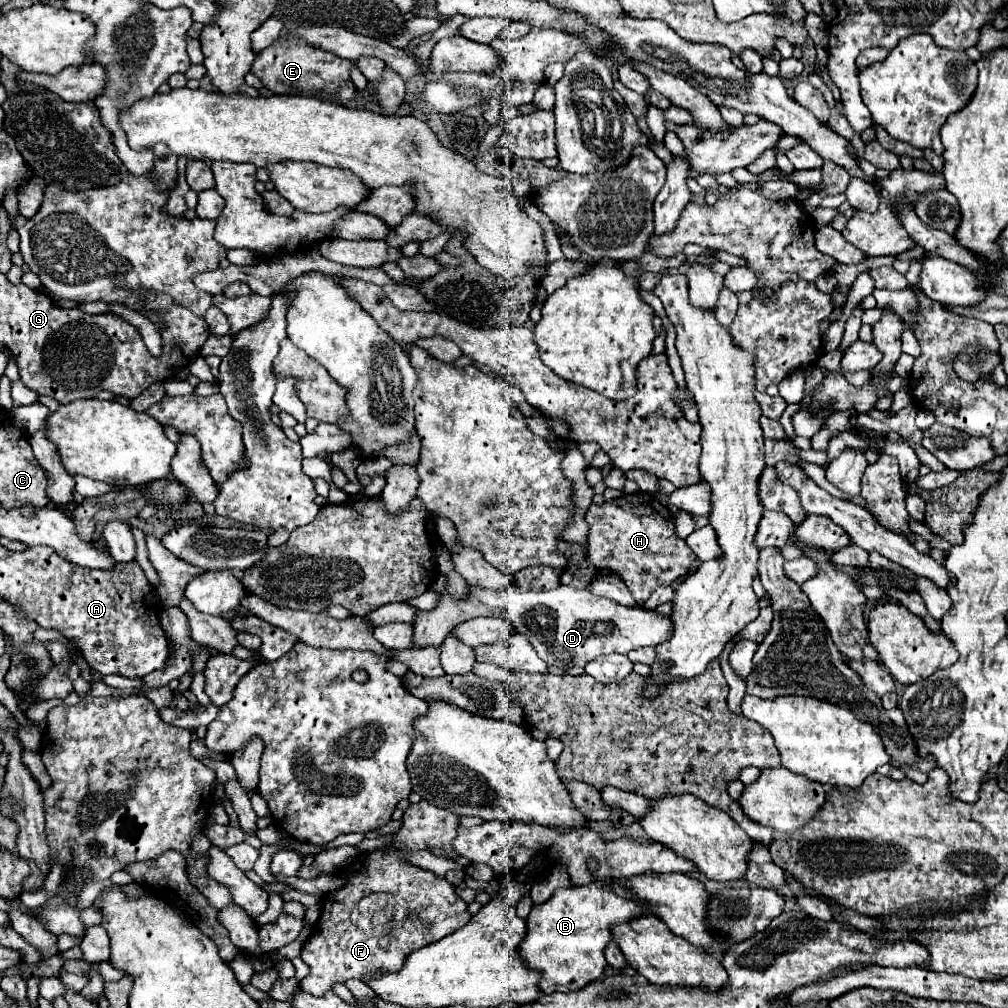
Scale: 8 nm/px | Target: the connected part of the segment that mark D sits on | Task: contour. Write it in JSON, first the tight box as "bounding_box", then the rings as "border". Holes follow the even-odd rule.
{"bounding_box":[415,574,671,670],"border":[[[439,574],[431,584],[431,590],[439,592],[439,604],[423,612],[419,610],[415,616],[415,648],[435,646],[439,648],[453,626],[477,618],[477,616],[497,616],[507,620],[515,632],[523,634],[539,658],[547,666],[559,666],[567,670],[569,666],[585,666],[589,660],[601,654],[627,654],[631,650],[643,646],[655,646],[669,640],[671,634],[671,620],[667,616],[657,616],[645,608],[625,608],[609,598],[601,598],[591,594],[589,590],[577,590],[571,586],[559,586],[555,590],[521,590],[521,588],[503,588],[503,590],[489,590],[469,586],[469,594],[463,600],[457,600],[447,590],[447,578]],[[637,620],[637,626],[631,622]]]}

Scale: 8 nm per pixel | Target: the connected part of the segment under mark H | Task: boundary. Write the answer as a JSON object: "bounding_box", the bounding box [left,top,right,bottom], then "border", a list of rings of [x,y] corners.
{"bounding_box":[587,492,695,604],"border":[[[635,492],[635,494],[623,494],[621,498],[605,502],[601,506],[599,504],[591,504],[591,508],[587,512],[587,522],[591,526],[591,534],[589,534],[589,558],[591,558],[591,562],[597,564],[599,568],[617,572],[625,580],[625,584],[633,592],[633,598],[639,604],[645,598],[649,598],[649,594],[657,586],[673,584],[673,582],[681,580],[683,572],[689,572],[691,564],[695,562],[693,550],[685,544],[685,540],[681,540],[675,534],[675,526],[673,526],[673,518],[671,518],[669,508],[663,506],[651,494]]]}

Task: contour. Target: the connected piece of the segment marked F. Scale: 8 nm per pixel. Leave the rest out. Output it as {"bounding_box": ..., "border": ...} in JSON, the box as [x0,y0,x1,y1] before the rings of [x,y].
{"bounding_box":[301,848,471,996],"border":[[[383,848],[359,854],[357,860],[339,868],[335,874],[341,876],[345,884],[333,894],[327,894],[323,898],[325,912],[321,914],[309,942],[303,944],[303,952],[301,952],[301,958],[311,966],[309,976],[301,980],[301,988],[309,990],[311,994],[319,996],[325,990],[331,990],[333,984],[345,982],[349,978],[365,980],[369,974],[375,974],[377,970],[397,972],[403,966],[407,954],[431,942],[441,940],[443,936],[463,928],[471,920],[471,914],[467,912],[467,904],[455,894],[455,886],[449,880],[435,876],[429,870],[411,866],[397,854],[391,852],[385,854]]]}

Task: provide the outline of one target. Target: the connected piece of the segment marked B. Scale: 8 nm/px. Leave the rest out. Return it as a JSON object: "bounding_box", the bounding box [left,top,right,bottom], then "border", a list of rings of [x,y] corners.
{"bounding_box":[519,880,647,994],"border":[[[603,880],[603,884],[591,882],[589,886],[559,888],[547,902],[531,908],[531,914],[527,918],[527,934],[525,934],[523,942],[519,944],[519,956],[529,970],[541,972],[541,980],[537,986],[543,994],[581,990],[587,984],[601,980],[601,976],[603,976],[603,970],[605,970],[603,948],[613,938],[609,932],[609,926],[629,922],[631,918],[641,916],[645,912],[647,912],[647,908],[643,904],[639,904],[637,900],[617,898],[617,894],[611,888],[611,882],[605,882],[605,880]]]}

